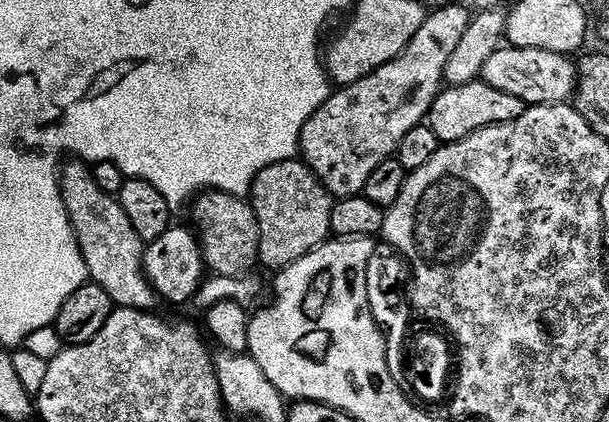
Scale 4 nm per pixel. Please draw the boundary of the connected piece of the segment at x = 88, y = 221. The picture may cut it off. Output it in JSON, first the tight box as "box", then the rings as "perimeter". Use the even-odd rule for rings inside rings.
{"box":[59,160,159,311],"perimeter":[[[65,160],[59,166],[61,199],[83,256],[88,281],[99,284],[99,288],[111,296],[114,307],[152,311],[159,299],[141,267],[145,243],[141,241],[139,232],[131,228],[131,220],[127,220],[127,212],[123,212],[116,197],[103,192],[103,188],[95,184],[90,163],[85,160],[69,161],[73,162]]]}

